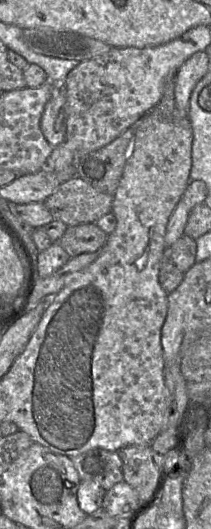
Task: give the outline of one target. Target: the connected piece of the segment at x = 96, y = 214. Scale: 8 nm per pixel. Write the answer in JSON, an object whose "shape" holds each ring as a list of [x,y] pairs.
{"shape":[[[79,176],[62,183],[43,203],[54,220],[69,226],[95,223],[111,212],[113,195],[101,192]]]}

